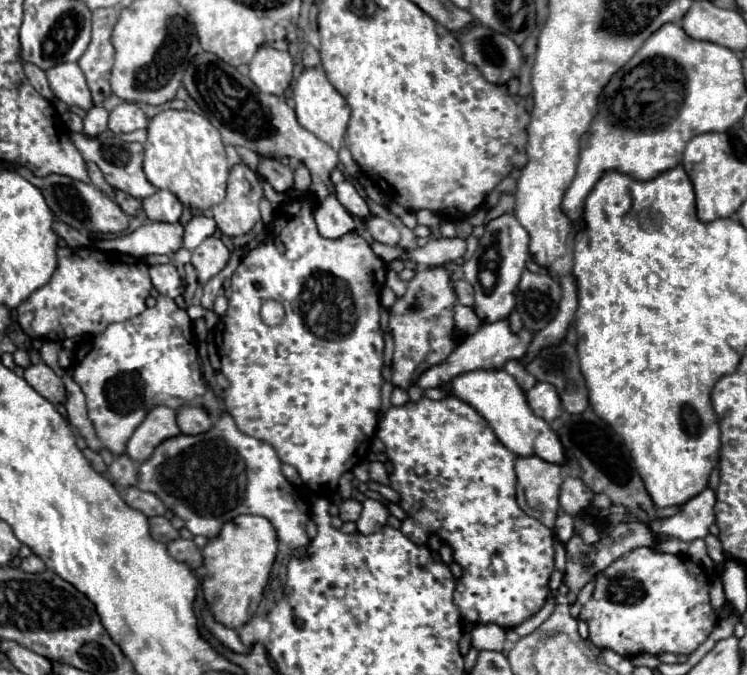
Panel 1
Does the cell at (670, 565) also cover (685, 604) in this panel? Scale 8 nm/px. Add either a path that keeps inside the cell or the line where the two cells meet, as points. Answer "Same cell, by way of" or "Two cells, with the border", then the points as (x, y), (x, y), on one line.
Same cell, by way of (688, 601)

